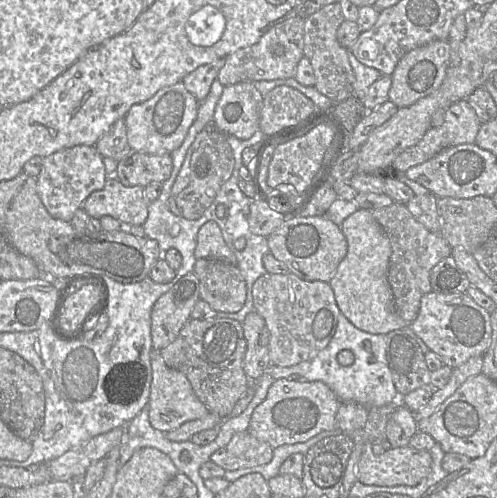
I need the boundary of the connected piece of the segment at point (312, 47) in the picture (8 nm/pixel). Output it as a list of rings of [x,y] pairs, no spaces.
[[[335,2],[308,16],[304,25],[304,56],[310,60],[314,70],[314,87],[334,102],[354,96],[355,75],[348,58],[348,49],[337,39],[338,28],[344,20],[339,2]]]

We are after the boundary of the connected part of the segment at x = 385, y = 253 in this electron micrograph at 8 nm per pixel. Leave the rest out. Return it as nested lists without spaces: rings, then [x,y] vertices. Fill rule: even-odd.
[[[359,208],[343,221],[341,230],[347,240],[348,250],[329,281],[341,313],[356,328],[371,334],[387,334],[410,326],[396,311],[387,277],[391,244],[372,211]]]

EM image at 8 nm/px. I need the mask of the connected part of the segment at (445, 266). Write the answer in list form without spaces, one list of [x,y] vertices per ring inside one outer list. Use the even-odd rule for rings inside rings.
[[[451,256],[441,259],[430,272],[432,291],[438,293],[466,293],[471,285],[467,276],[456,265]]]

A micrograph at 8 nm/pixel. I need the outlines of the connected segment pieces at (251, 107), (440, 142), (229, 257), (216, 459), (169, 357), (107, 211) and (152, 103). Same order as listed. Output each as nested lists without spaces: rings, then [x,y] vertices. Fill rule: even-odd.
[[[252,82],[224,86],[216,105],[213,124],[223,134],[249,139],[260,129],[264,96]]]
[[[464,99],[458,100],[446,109],[441,126],[430,127],[422,139],[401,152],[392,165],[397,171],[405,172],[446,148],[474,143],[481,124],[468,102]]]
[[[206,222],[198,231],[194,251],[196,259],[215,259],[237,266],[234,252],[227,246],[218,224]]]
[[[249,431],[235,434],[229,443],[216,450],[210,457],[210,461],[222,467],[226,471],[251,468],[268,464],[273,458],[272,448]]]
[[[190,318],[176,339],[160,353],[168,367],[187,377],[195,395],[208,411],[225,419],[250,386],[250,380],[243,369],[246,344],[242,323],[237,320]]]
[[[107,178],[104,187],[92,192],[82,208],[92,218],[111,216],[116,220],[143,226],[148,216],[148,200],[142,186],[124,186],[117,178]]]
[[[182,81],[160,89],[142,103],[134,104],[124,117],[132,152],[170,154],[183,143],[197,117],[198,108],[199,101],[185,88]]]

